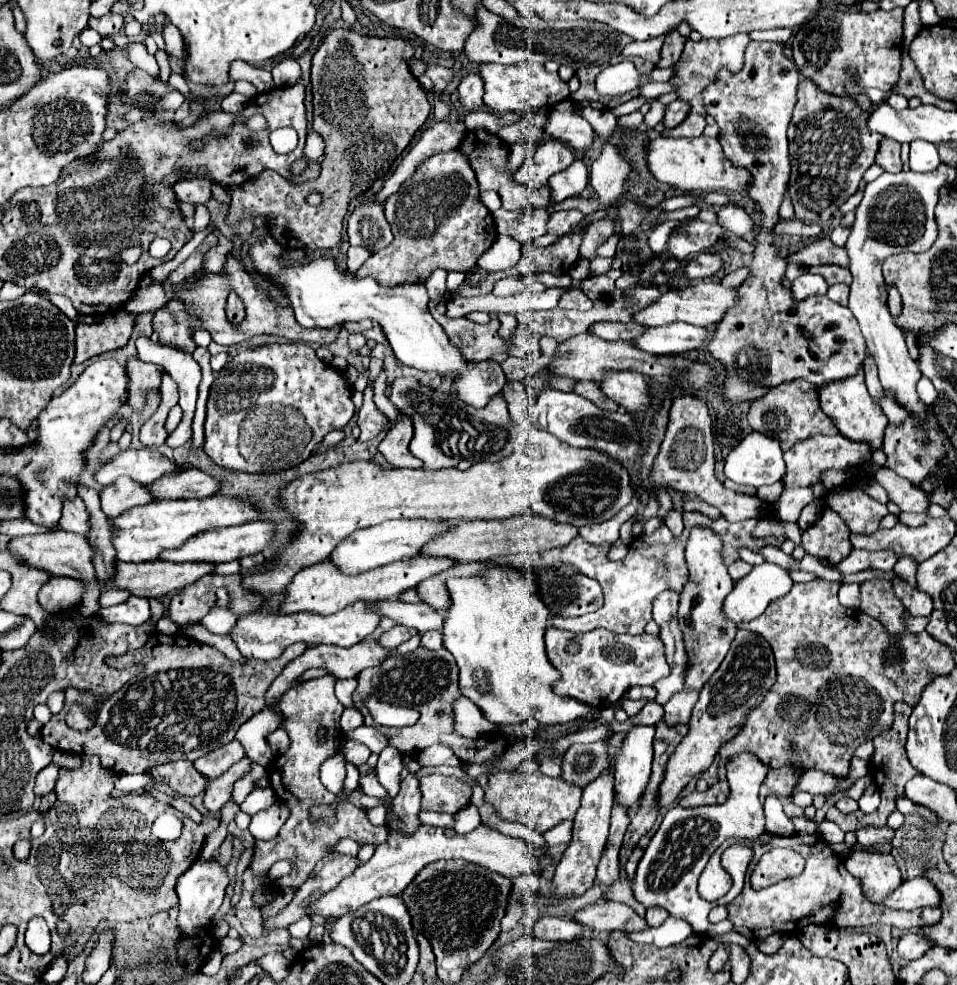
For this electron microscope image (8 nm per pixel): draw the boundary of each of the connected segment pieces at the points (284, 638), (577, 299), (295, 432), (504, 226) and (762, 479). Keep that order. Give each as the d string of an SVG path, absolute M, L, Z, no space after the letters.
M355 602L355 606L347 606L345 610L339 610L331 616L321 614L287 614L287 618L275 618L273 614L247 614L239 616L231 638L237 644L239 652L247 658L259 658L259 660L273 660L283 654L283 650L295 642L305 644L335 644L335 646L353 646L367 638L379 624L381 618L375 618L371 610L367 610L371 602Z
M569 288L561 294L557 306L563 310L589 310L591 300L579 288Z
M303 342L287 344L261 344L239 352L215 376L207 400L205 418L205 452L221 468L239 470L249 474L271 474L289 470L305 462L331 430L341 430L355 414L351 402L351 384L345 372L317 358L315 350Z
M545 208L533 210L533 214L527 212L521 220L515 220L515 222L497 220L497 232L513 236L521 244L535 240L537 234L545 234L545 226L547 226L547 210Z
M751 432L735 446L725 460L725 476L737 484L775 484L785 474L785 460L775 438Z

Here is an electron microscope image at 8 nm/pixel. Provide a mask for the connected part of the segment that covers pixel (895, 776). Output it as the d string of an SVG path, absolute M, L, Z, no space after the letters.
M895 702L895 704L893 704L893 712L895 712L895 720L893 720L891 728L873 738L875 754L873 754L873 758L871 758L871 768L873 768L875 782L877 782L877 786L879 786L879 790L881 790L881 804L879 804L879 808L877 808L873 814L865 814L865 812L861 812L861 810L853 812L853 814L841 814L837 808L829 808L829 810L827 810L827 820L835 822L843 832L859 830L859 828L865 828L865 826L875 826L875 828L885 826L885 824L887 824L887 816L895 810L895 798L897 798L897 796L903 796L905 782L907 782L909 778L913 778L913 776L919 774L919 772L911 766L911 762L907 762L907 754L905 754L907 720L909 720L909 716L911 716L911 706L907 706L905 702Z

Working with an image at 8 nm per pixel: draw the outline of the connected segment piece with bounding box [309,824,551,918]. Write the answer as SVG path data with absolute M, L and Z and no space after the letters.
M425 824L417 826L413 834L389 830L387 840L383 842L383 846L377 846L369 862L357 866L357 870L349 874L347 878L343 878L331 892L323 894L321 898L309 904L309 916L323 916L323 918L343 916L347 912L353 912L365 906L367 902L375 898L397 896L427 864L437 862L437 860L457 860L457 858L463 858L479 866L487 866L489 870L503 874L503 876L511 876L511 878L517 878L519 874L531 874L533 868L543 870L545 866L551 864L547 854L543 858L533 858L531 848L523 840L505 836L483 824L469 834L457 834L453 828L435 828L435 826L425 826Z

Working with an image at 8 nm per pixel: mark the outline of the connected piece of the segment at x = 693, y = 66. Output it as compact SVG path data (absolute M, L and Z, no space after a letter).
M735 34L731 38L723 38L723 40L699 40L699 42L685 42L683 54L677 62L677 74L671 78L671 84L675 86L675 92L679 94L679 98L685 98L687 102L691 102L691 114L687 116L687 120L683 120L683 124L679 124L673 130L665 130L663 134L667 136L685 136L685 138L693 138L693 136L701 136L703 128L705 128L705 108L703 108L703 90L715 82L717 72L721 68L729 70L729 72L739 72L743 66L743 54L745 48L749 44L749 36L747 34Z

